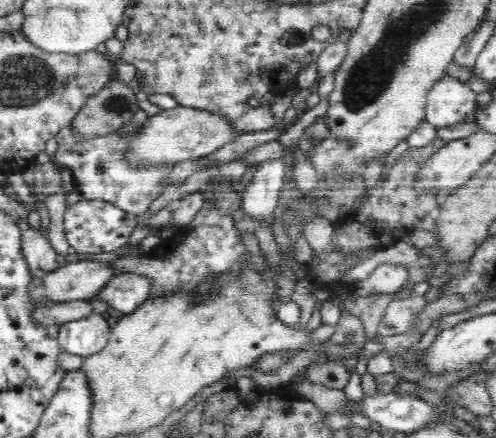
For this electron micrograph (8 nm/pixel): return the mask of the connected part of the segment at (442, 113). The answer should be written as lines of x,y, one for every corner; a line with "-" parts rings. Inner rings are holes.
448,75
428,92
424,119
437,129
446,129
470,120
477,108
471,87

